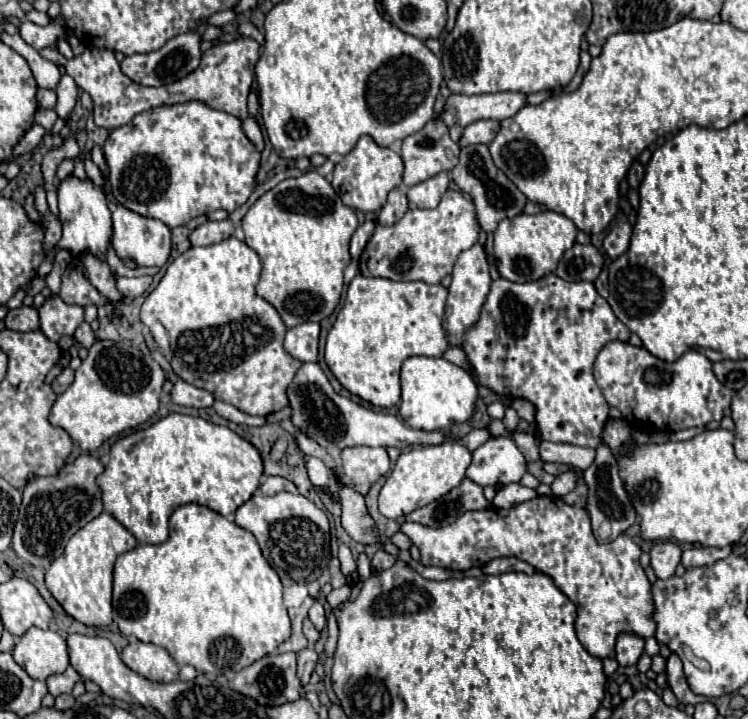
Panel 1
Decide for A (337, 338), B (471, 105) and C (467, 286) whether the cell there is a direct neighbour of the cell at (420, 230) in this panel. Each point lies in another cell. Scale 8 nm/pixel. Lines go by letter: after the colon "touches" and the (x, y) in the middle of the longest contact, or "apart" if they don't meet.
A: touches (398, 280)
B: apart
C: touches (460, 253)

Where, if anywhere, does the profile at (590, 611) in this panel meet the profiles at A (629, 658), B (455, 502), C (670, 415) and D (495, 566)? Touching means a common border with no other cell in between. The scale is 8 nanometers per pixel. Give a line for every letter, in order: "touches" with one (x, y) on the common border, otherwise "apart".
A: touches (625, 632)
B: touches (449, 523)
C: apart
D: touches (510, 556)

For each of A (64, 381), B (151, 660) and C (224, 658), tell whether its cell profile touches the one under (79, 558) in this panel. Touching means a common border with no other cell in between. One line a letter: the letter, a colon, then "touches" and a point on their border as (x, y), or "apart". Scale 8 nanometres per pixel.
A: apart
B: apart
C: touches (113, 579)

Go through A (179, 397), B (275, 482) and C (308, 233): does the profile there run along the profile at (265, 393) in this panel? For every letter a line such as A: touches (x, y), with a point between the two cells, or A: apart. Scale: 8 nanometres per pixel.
A: touches (197, 386)
B: apart
C: touches (258, 282)

